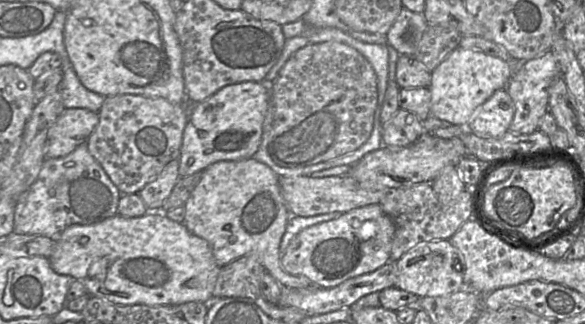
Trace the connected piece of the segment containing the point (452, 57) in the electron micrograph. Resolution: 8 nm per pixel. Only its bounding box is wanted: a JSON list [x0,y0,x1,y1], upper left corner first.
[430,47,512,126]

